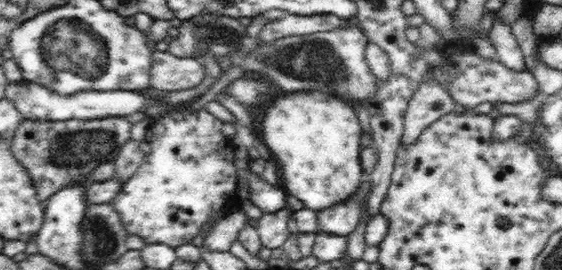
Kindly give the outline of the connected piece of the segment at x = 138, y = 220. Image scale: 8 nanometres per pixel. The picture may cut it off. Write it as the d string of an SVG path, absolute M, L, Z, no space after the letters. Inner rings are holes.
M188 104L152 121L151 152L112 202L130 235L141 236L146 245L162 243L176 248L191 243L202 225L224 208L224 198L234 196L234 190L237 191L238 175L234 165L235 146L224 138L222 127L222 121L211 113L205 109L191 110ZM198 202L208 206L206 216L174 218L174 212L184 212L186 206L190 208L190 204L196 206Z

